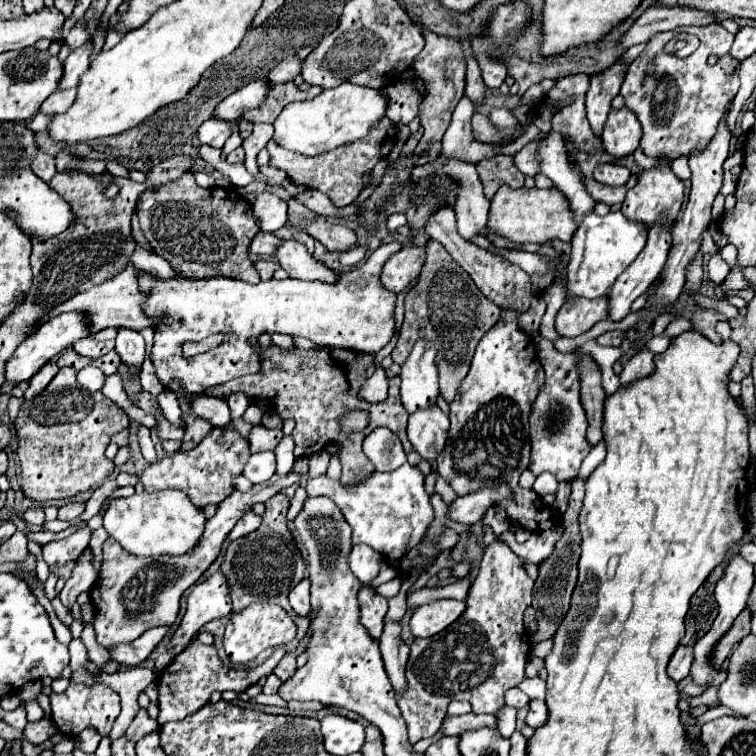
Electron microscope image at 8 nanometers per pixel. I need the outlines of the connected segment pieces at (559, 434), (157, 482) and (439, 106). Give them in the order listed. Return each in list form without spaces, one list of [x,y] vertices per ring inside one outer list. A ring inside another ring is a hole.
[[[536,337],[534,339],[538,359],[546,371],[546,383],[534,401],[534,411],[530,413],[530,439],[532,439],[532,455],[528,469],[534,475],[550,471],[558,481],[574,481],[580,469],[582,459],[590,453],[592,445],[586,439],[586,413],[582,411],[578,399],[578,373],[574,371],[572,353],[556,351],[554,343]]]
[[[214,429],[210,435],[206,435],[198,447],[182,453],[174,453],[162,461],[156,461],[150,465],[144,475],[140,477],[144,491],[154,493],[162,489],[178,489],[186,491],[188,499],[194,503],[194,507],[202,509],[206,505],[218,505],[222,503],[232,491],[234,491],[234,479],[242,475],[244,465],[250,457],[248,441],[238,431],[224,431]]]
[[[422,27],[422,35],[426,39],[424,49],[420,51],[420,55],[414,61],[414,71],[418,73],[418,77],[424,83],[424,97],[420,101],[420,123],[424,127],[424,135],[418,143],[416,153],[416,165],[424,165],[428,161],[434,161],[440,153],[440,139],[446,131],[446,127],[450,125],[450,117],[454,107],[458,105],[460,97],[464,95],[464,77],[466,77],[466,59],[464,53],[458,45],[458,41],[444,37],[444,35],[434,35],[434,31],[426,31]],[[424,149],[428,149],[426,157],[418,157]]]

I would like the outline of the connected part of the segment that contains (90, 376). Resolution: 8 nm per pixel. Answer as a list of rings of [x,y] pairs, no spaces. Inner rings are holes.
[[[84,367],[78,371],[78,383],[88,391],[100,391],[104,385],[104,373],[98,367]]]

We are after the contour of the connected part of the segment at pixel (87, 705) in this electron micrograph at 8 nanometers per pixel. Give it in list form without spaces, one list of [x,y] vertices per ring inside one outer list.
[[[70,685],[62,695],[50,695],[52,705],[52,721],[56,727],[70,737],[76,737],[86,725],[92,725],[100,735],[108,735],[114,719],[120,715],[120,697],[110,687],[78,687]]]

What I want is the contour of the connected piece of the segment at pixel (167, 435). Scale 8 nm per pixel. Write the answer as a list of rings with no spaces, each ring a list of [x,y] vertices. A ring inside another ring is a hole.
[[[162,411],[156,413],[157,434],[163,440],[181,441],[184,437],[184,430],[169,423]]]

